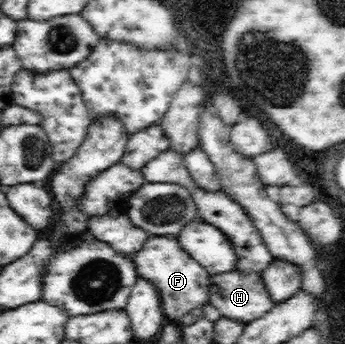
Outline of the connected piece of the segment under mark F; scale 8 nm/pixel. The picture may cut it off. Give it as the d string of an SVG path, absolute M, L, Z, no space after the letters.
M148 236L138 251L130 255L140 277L156 287L161 299L161 310L167 321L178 320L190 309L200 308L208 299L208 275L190 254L180 249L180 242L169 236Z

